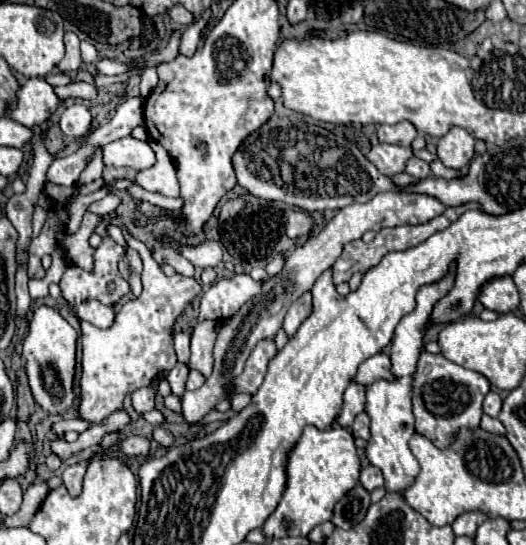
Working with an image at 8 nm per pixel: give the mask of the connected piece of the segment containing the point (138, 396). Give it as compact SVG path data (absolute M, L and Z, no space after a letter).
M157 374L157 376L151 380L149 386L139 388L139 390L133 392L131 406L133 406L133 410L135 410L137 414L143 414L143 412L147 412L147 410L153 410L153 406L155 406L155 392L157 392L157 386L159 386L159 382L161 382L163 378L165 378L163 374Z

